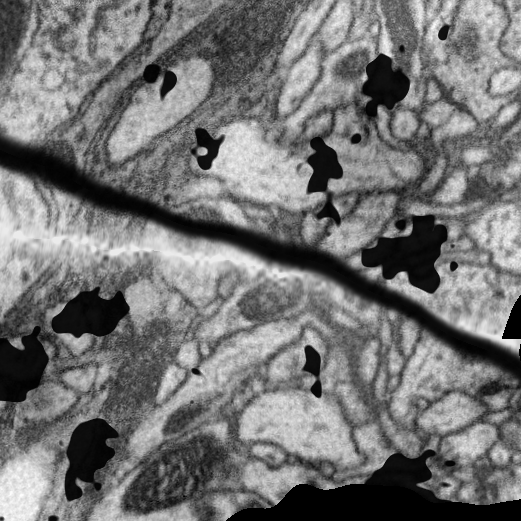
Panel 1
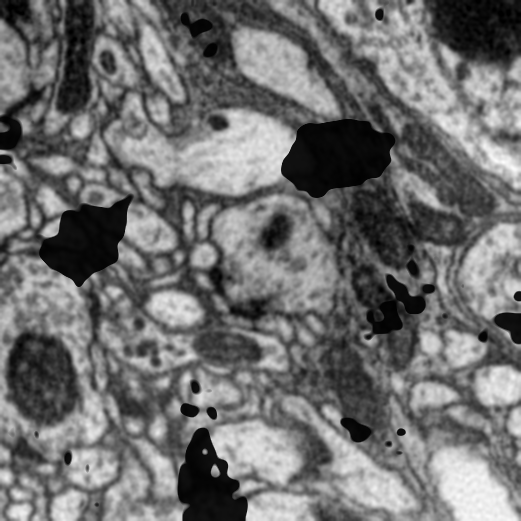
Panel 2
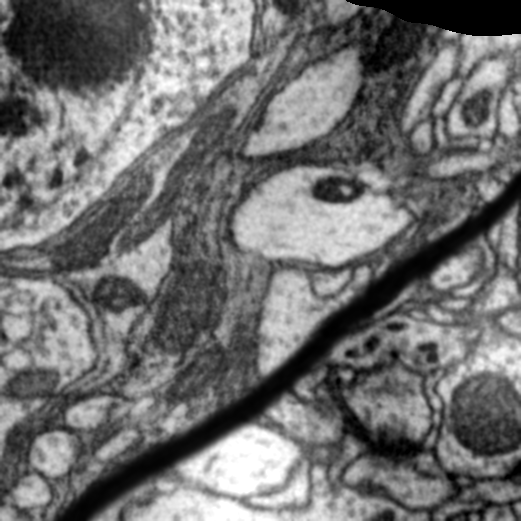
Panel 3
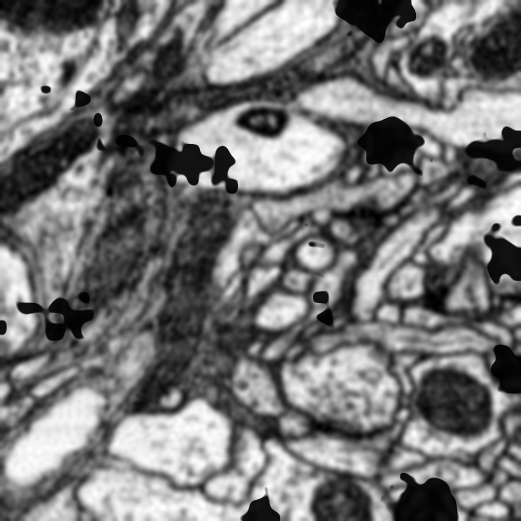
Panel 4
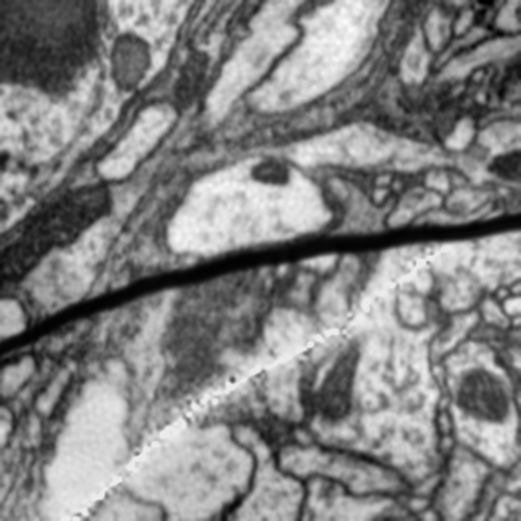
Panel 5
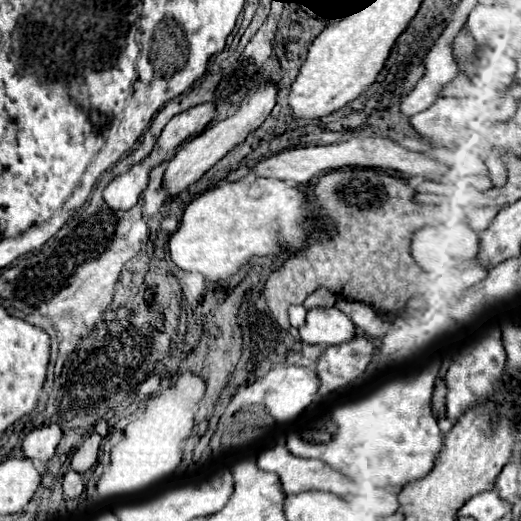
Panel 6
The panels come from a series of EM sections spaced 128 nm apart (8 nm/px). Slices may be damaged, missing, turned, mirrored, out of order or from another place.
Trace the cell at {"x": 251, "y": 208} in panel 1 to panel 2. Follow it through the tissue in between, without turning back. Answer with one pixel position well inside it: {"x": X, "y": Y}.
{"x": 203, "y": 215}

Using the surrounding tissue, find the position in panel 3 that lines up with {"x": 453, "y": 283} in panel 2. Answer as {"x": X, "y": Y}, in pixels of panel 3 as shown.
{"x": 115, "y": 348}

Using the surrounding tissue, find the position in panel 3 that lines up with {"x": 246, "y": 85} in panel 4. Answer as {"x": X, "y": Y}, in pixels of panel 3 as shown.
{"x": 297, "y": 147}

